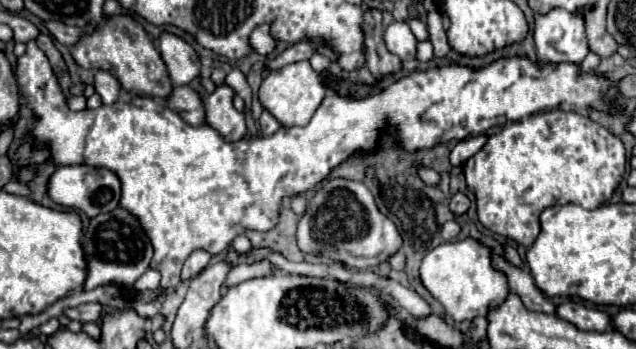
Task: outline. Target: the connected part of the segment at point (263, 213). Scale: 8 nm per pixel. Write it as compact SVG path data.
M28 42L28 50L18 58L18 82L28 98L32 112L38 116L34 122L34 146L48 146L48 162L56 166L66 164L90 164L98 168L108 168L116 172L122 184L120 206L138 218L142 230L148 234L154 256L150 268L162 274L164 288L176 288L180 284L180 270L184 260L194 250L206 250L210 254L220 254L228 248L228 244L246 230L270 230L278 220L278 210L284 198L302 194L314 188L320 180L328 176L328 172L344 162L352 152L364 148L372 152L376 148L376 140L384 124L392 124L398 134L398 144L406 150L430 148L438 142L448 142L452 138L464 140L474 134L482 134L494 126L502 126L506 122L516 122L524 116L542 112L546 108L558 108L562 104L570 104L572 110L578 108L598 108L598 110L614 110L614 106L606 104L608 80L596 74L580 74L574 64L548 64L536 66L528 58L502 58L488 68L470 70L466 66L448 64L444 68L414 72L376 96L368 96L362 100L342 98L336 94L328 94L312 116L310 124L298 128L280 128L272 136L258 136L254 140L240 140L228 144L212 126L190 126L176 112L172 112L166 104L154 102L148 96L122 94L120 100L112 106L100 106L96 110L72 112L66 106L64 94L54 78L52 66L46 54L36 46L36 42Z

